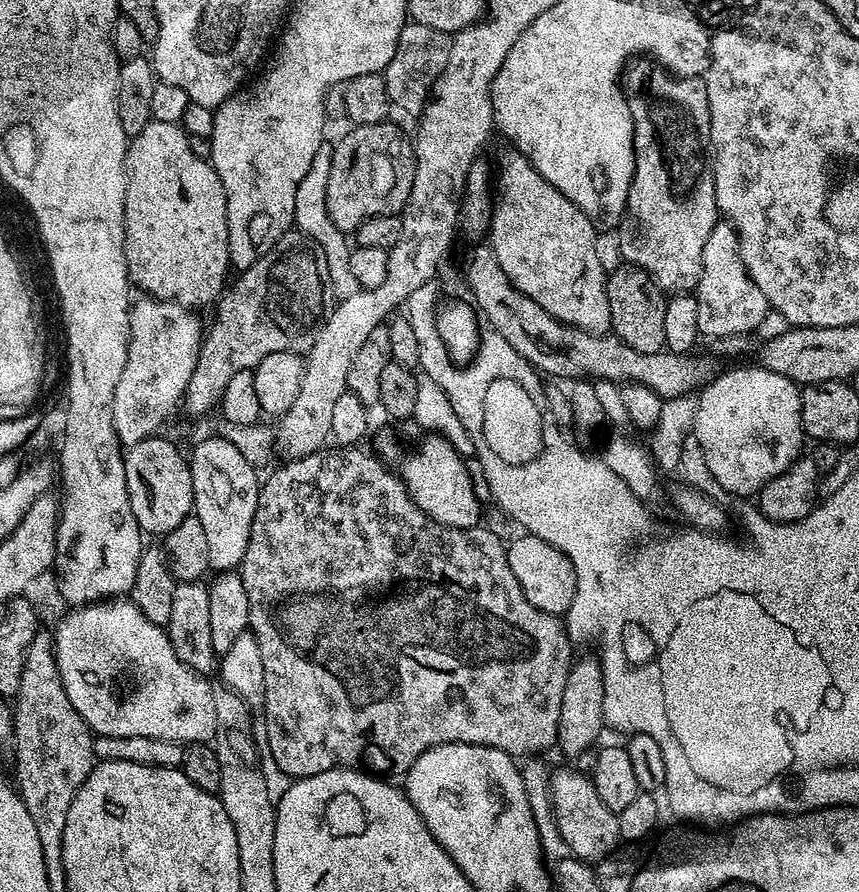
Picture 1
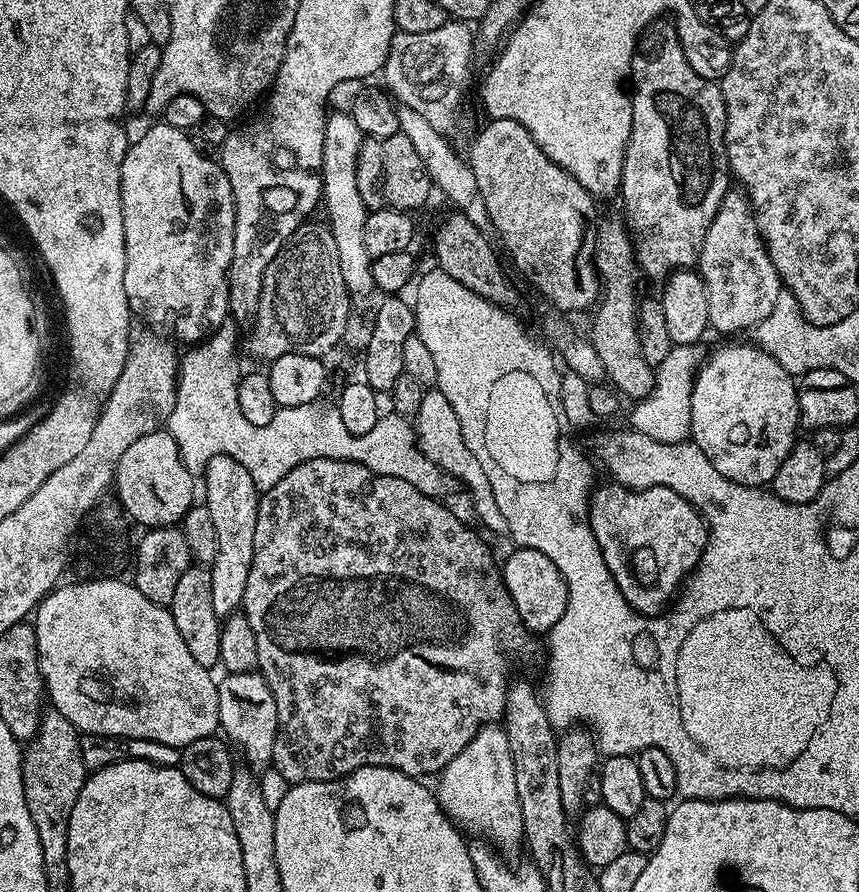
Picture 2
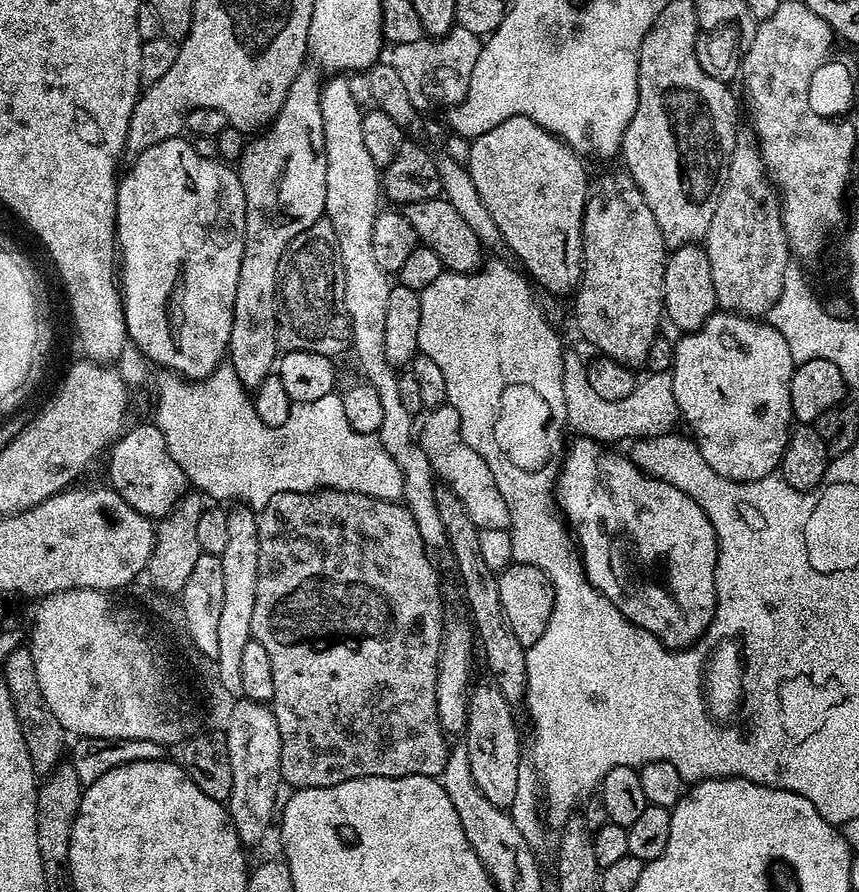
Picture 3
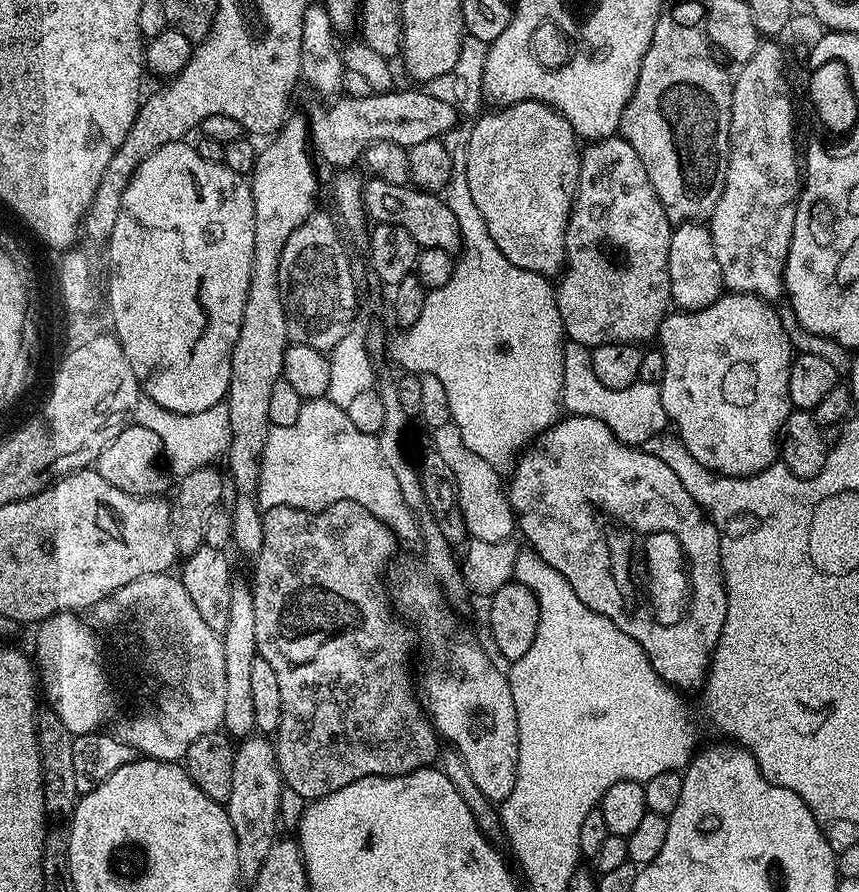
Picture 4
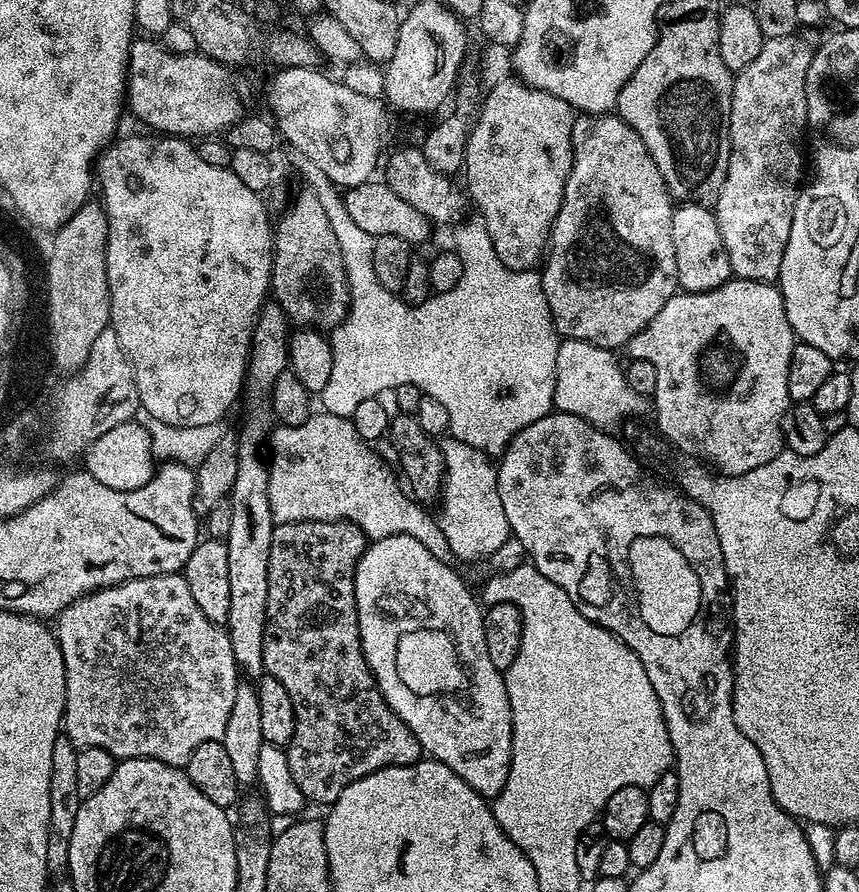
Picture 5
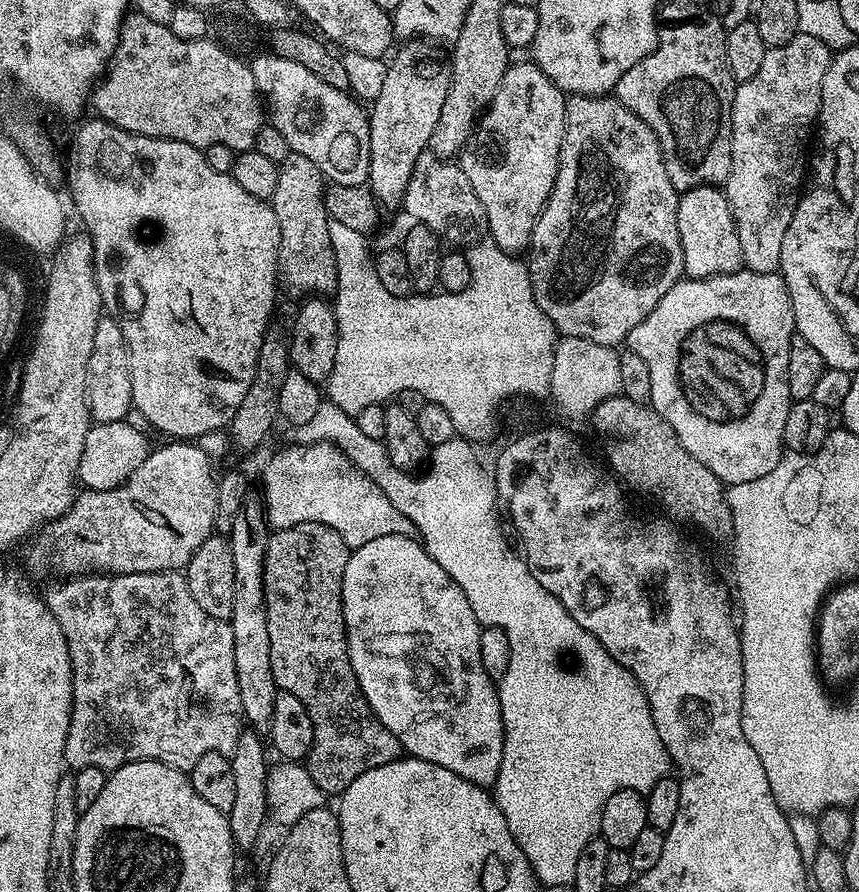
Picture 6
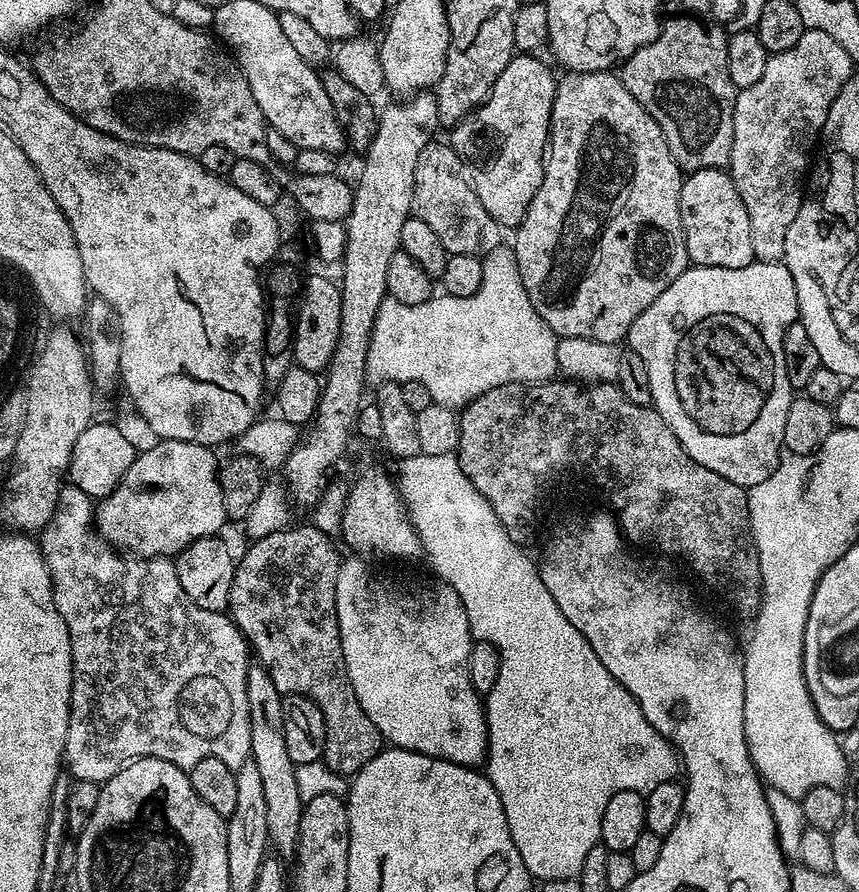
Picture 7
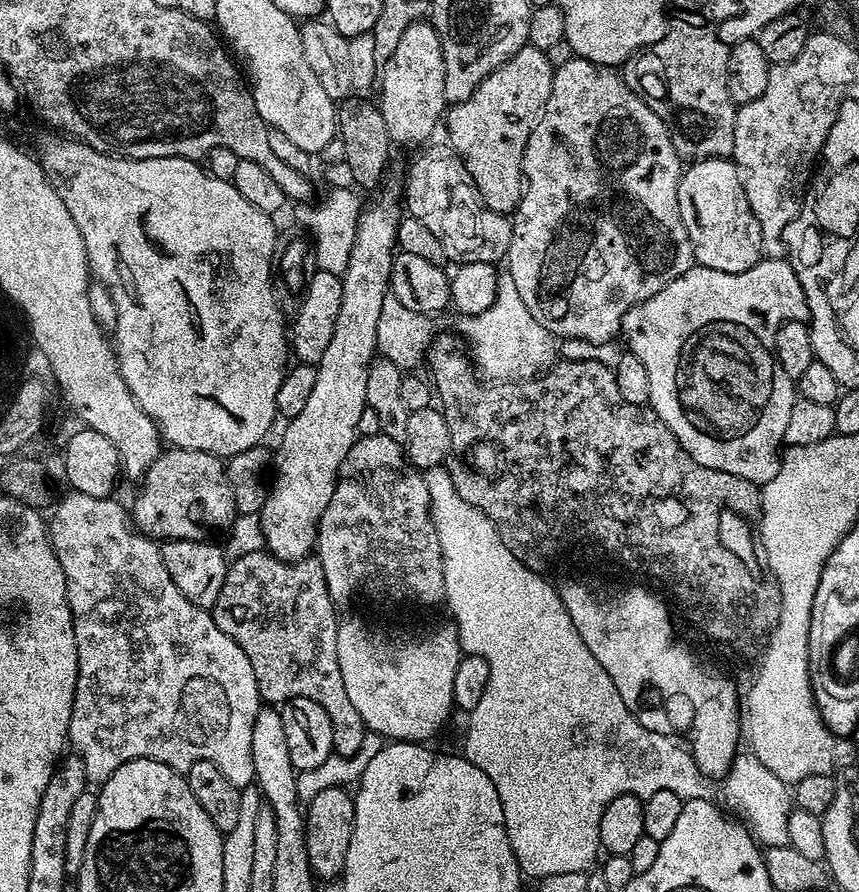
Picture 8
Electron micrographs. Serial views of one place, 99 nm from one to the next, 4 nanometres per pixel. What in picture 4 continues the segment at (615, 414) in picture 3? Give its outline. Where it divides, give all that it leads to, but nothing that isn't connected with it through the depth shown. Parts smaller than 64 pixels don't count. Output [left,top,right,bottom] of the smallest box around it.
[560,342,670,446]

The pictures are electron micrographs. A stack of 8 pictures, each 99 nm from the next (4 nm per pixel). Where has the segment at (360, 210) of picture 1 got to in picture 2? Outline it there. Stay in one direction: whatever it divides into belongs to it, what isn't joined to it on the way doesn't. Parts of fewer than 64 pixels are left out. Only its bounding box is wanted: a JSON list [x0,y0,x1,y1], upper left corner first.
[356,131,434,212]

